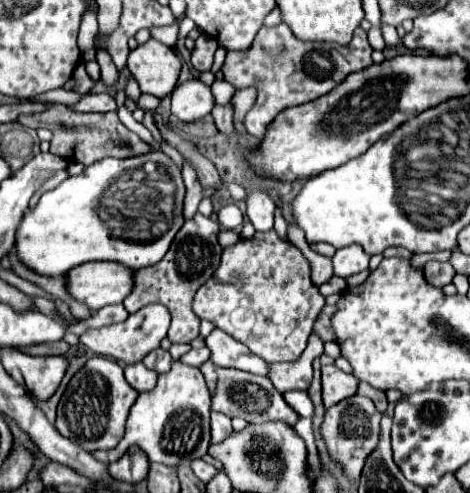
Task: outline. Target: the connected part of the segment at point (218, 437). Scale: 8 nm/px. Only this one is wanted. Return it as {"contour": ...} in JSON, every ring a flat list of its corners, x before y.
{"contour":[[217,411,211,413,211,443,221,443,233,431,231,419,227,415,219,415]]}

